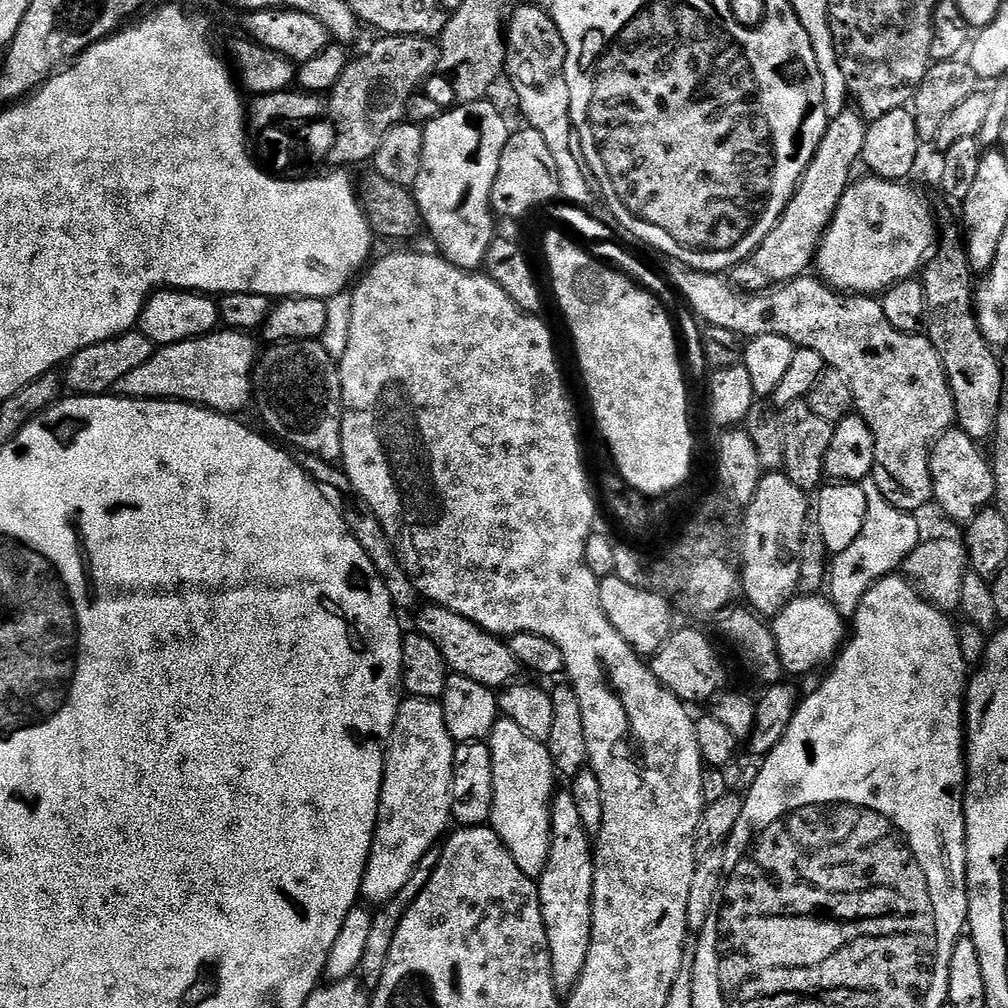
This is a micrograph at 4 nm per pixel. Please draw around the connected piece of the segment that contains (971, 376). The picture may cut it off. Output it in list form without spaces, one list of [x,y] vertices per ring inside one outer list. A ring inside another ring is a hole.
[[[952,228],[946,229],[945,232],[943,229],[939,248],[927,261],[922,272],[922,283],[928,303],[924,328],[928,341],[932,343],[934,350],[938,350],[938,358],[942,358],[942,366],[946,370],[948,385],[954,398],[959,431],[977,442],[991,441],[996,430],[996,415],[1002,398],[1000,356],[992,353],[995,352],[993,345],[984,341],[980,327],[976,324],[974,280],[972,284],[974,273],[968,263],[961,233],[957,229],[956,232]]]

